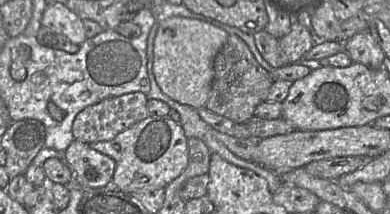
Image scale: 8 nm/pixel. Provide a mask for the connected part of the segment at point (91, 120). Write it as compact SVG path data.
M131 92L84 108L73 121L74 138L87 144L113 139L150 116L147 101L146 94Z

